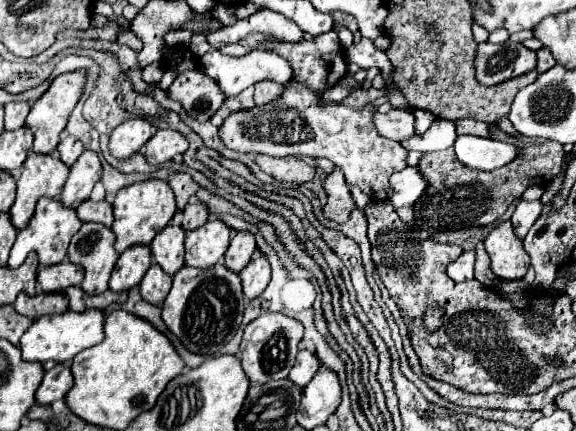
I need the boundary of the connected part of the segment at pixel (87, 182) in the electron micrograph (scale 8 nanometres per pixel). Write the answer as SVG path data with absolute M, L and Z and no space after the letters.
M85 150L71 168L71 174L61 192L61 202L65 206L73 206L75 202L87 200L99 178L101 178L101 160L97 152Z

